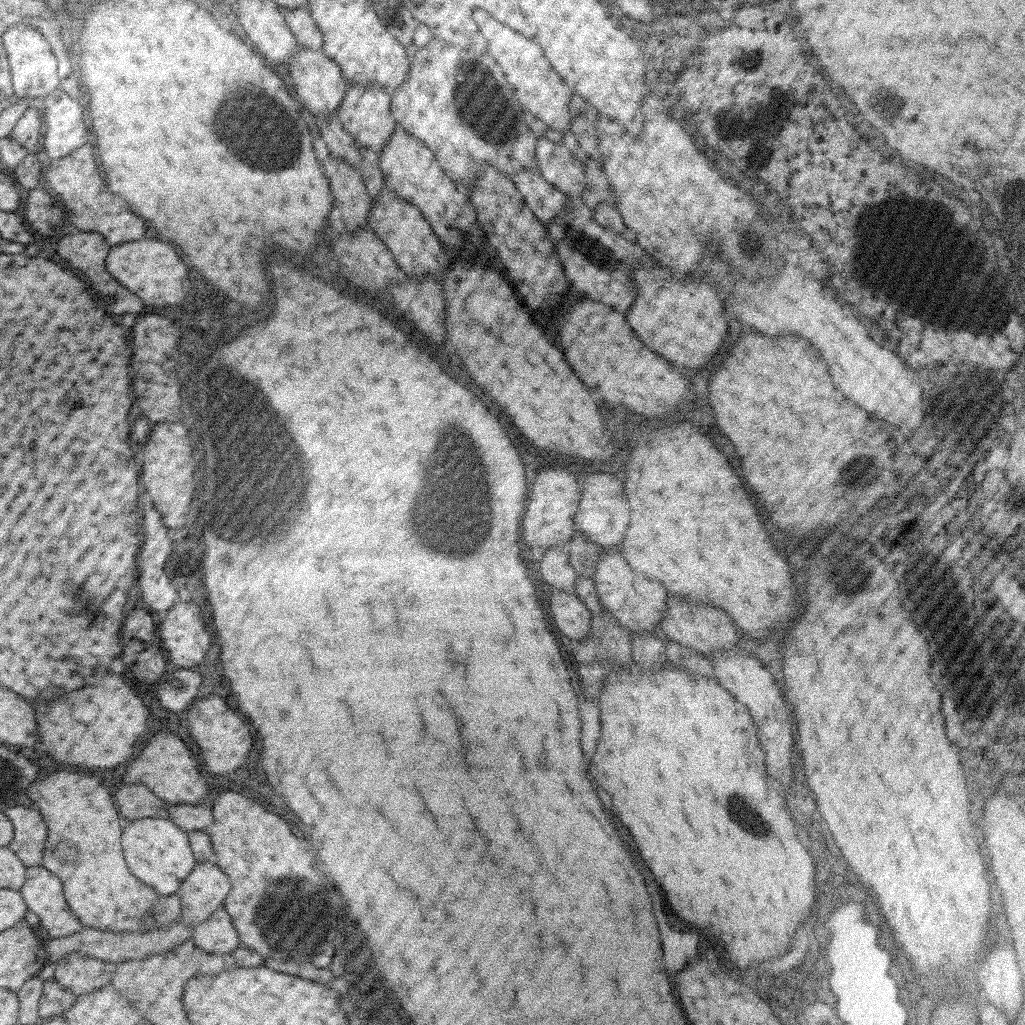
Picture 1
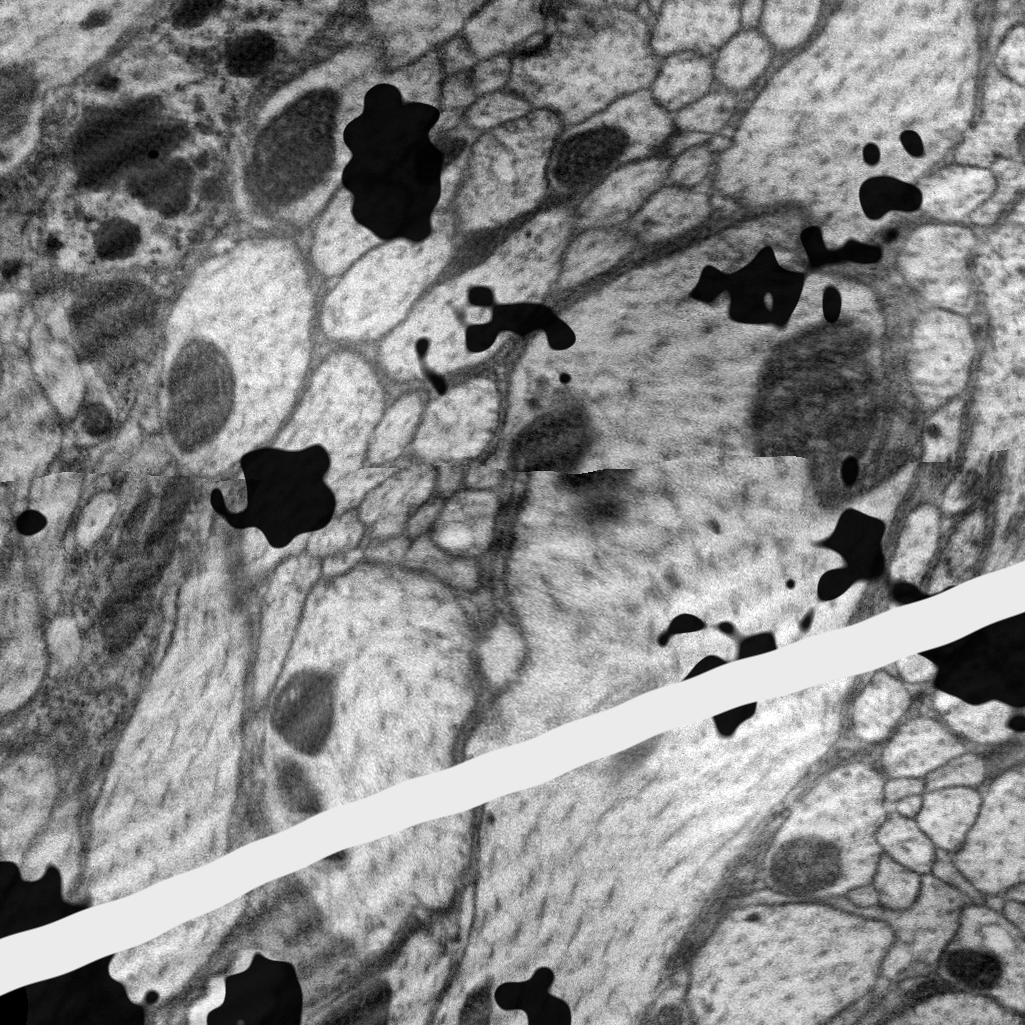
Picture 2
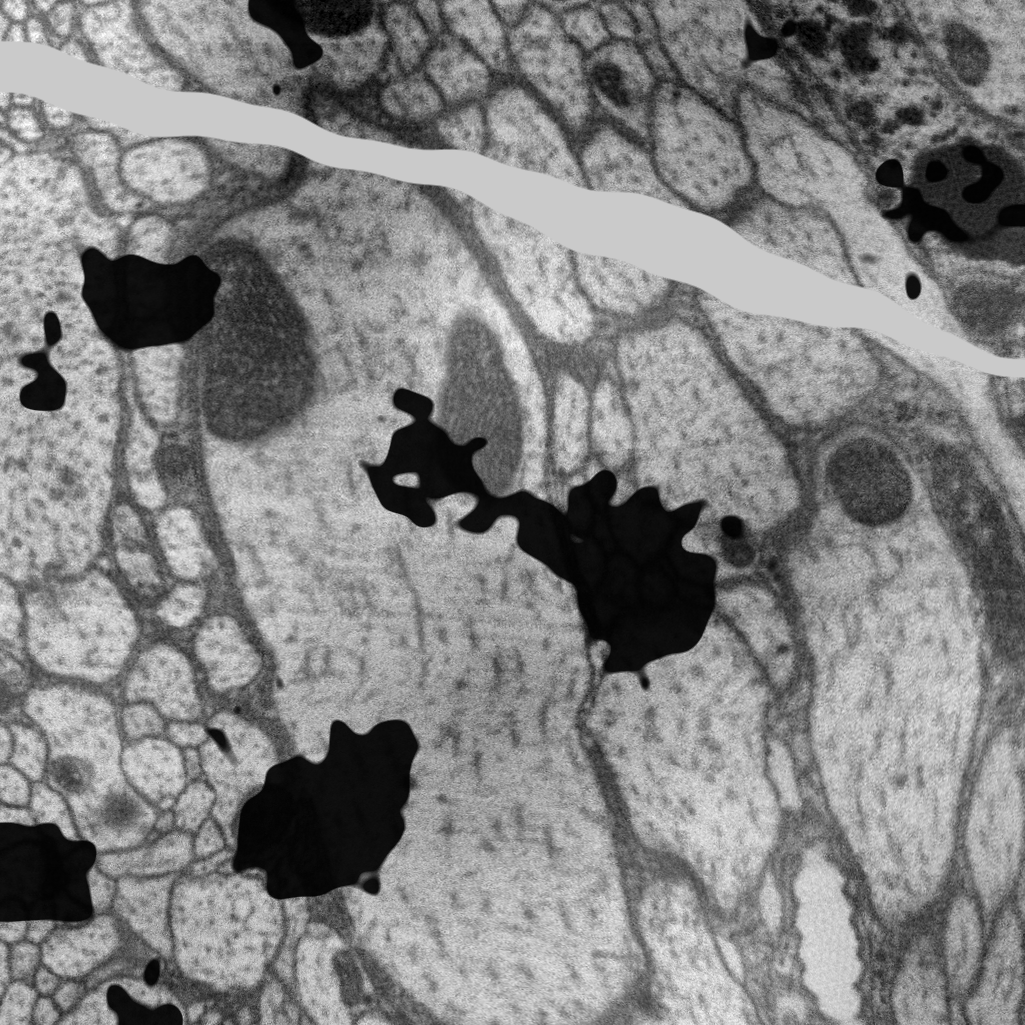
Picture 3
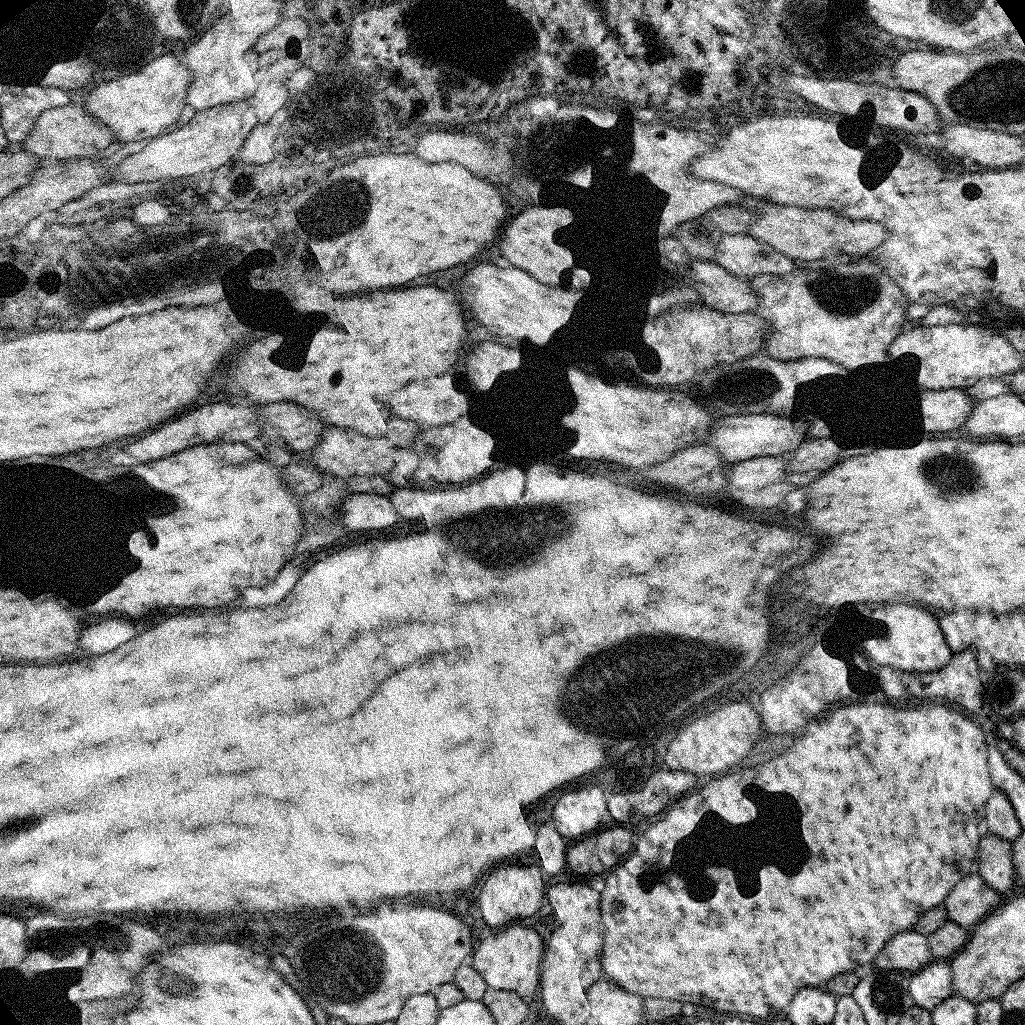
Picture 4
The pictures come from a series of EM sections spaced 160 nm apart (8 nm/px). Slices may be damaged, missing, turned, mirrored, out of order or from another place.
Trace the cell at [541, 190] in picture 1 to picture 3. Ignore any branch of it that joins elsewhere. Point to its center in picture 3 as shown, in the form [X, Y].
[586, 26]

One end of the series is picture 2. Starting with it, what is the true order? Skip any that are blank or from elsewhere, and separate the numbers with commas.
2, 4, 1, 3

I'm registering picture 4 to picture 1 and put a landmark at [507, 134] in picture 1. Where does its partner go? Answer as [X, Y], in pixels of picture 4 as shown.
[814, 288]

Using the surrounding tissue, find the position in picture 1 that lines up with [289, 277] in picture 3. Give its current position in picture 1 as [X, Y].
[267, 378]

